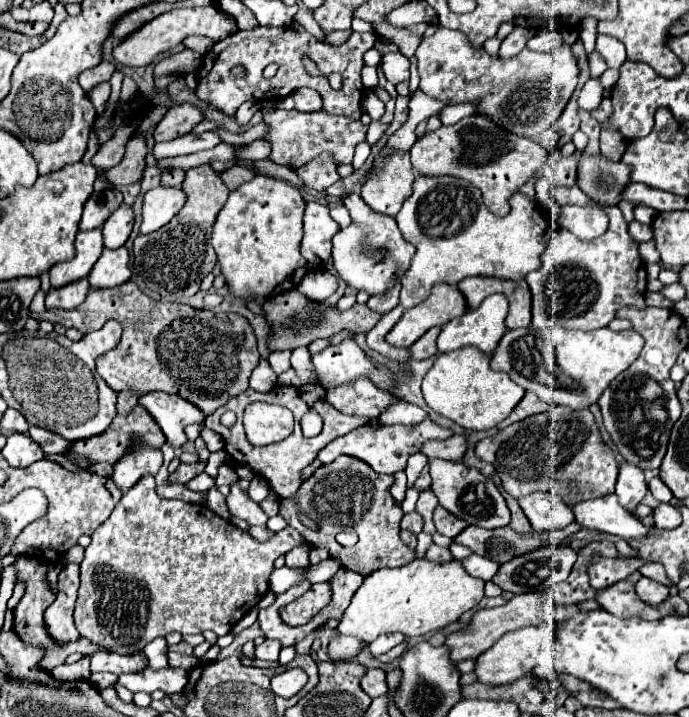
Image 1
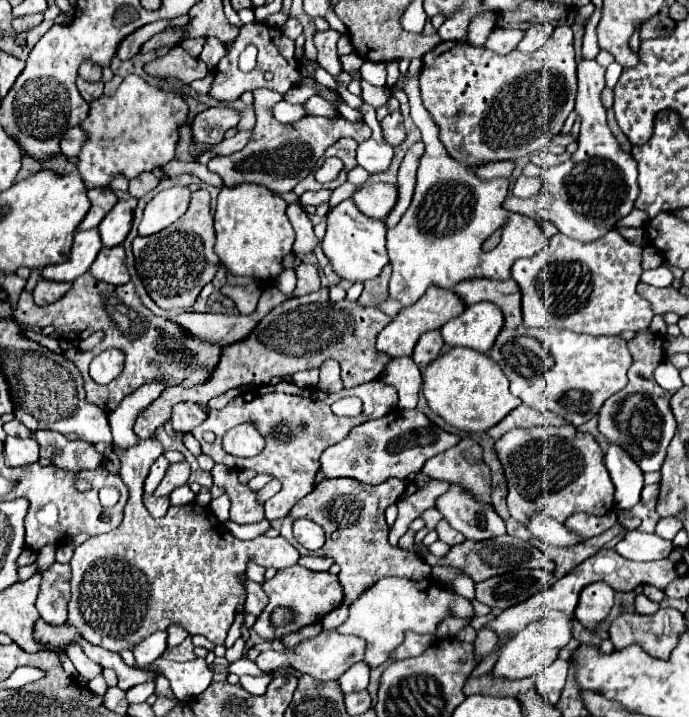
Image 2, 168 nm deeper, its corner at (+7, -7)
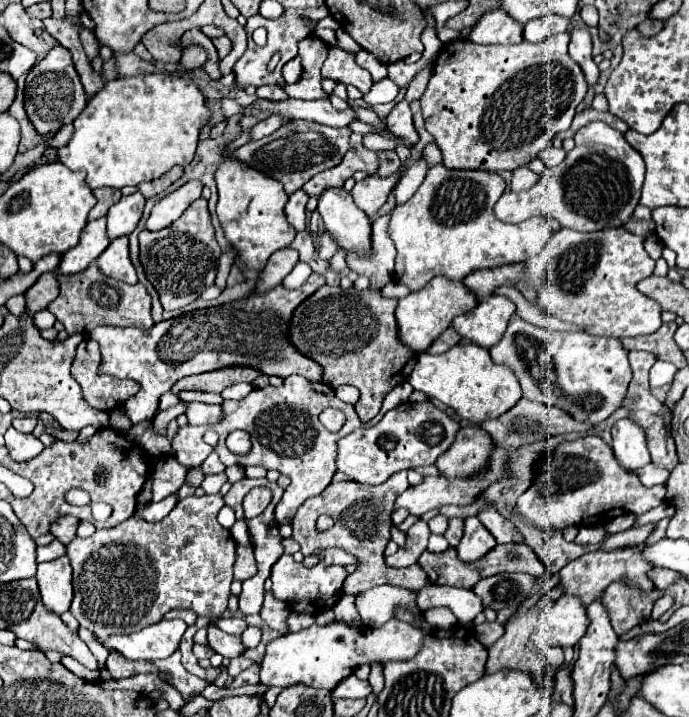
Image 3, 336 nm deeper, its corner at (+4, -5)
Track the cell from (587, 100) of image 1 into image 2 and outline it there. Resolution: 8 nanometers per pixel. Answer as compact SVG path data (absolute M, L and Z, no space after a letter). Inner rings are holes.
M581 60L577 64L579 92L575 112L581 116L581 134L577 152L559 166L545 170L543 188L531 198L509 196L503 202L503 208L517 212L535 220L549 220L569 238L591 242L605 236L615 224L625 218L639 196L637 184L637 162L629 152L623 152L613 132L607 126L605 108L599 100L601 90L605 88L605 68L595 60Z

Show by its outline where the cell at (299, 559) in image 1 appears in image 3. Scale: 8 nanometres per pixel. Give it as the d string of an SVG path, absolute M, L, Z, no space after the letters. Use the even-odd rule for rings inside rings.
M284 554L274 566L272 566L272 592L278 600L284 600L288 604L290 610L298 612L298 614L310 614L310 616L318 616L324 610L330 610L342 596L342 582L348 576L348 572L342 566L324 566L324 564L316 564L312 568L306 568L304 564L294 562L292 556Z

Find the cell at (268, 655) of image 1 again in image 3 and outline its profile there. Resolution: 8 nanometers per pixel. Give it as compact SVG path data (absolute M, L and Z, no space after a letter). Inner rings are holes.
M390 620L378 630L360 632L344 622L332 622L328 626L312 624L306 630L284 634L272 640L266 646L266 654L262 660L260 682L266 686L292 686L292 684L306 684L314 688L334 690L340 680L350 676L360 664L370 664L374 660L380 662L404 662L412 660L422 644L426 632L422 628L414 628L400 620Z

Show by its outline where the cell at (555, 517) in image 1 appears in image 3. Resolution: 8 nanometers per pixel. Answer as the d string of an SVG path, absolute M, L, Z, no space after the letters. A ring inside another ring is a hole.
M654 524L648 526L640 526L640 528L628 528L624 532L618 534L608 534L598 546L602 550L614 550L614 548L624 548L624 546L638 546L644 544L648 534L654 530Z

